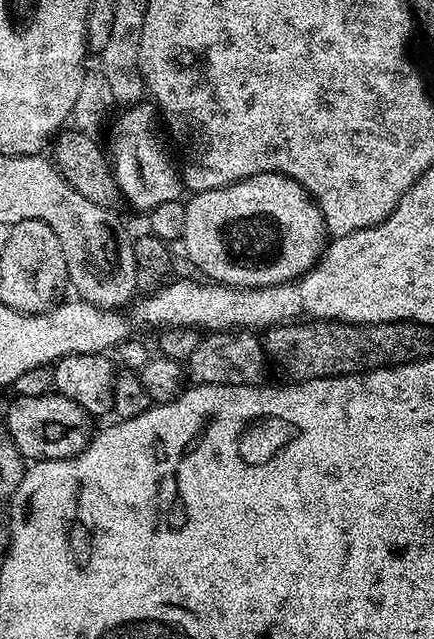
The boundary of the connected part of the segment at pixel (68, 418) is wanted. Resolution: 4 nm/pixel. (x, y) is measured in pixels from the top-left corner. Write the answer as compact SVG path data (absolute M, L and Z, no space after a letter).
M59 394L52 396L20 396L8 408L8 433L14 438L25 461L61 460L76 456L87 446L94 435L93 417L82 410L70 398Z

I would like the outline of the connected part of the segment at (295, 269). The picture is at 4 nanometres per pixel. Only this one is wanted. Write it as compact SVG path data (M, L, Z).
M263 172L218 190L195 193L184 205L186 230L182 247L188 260L209 281L238 288L289 284L315 266L326 247L324 219L305 188L281 172Z

